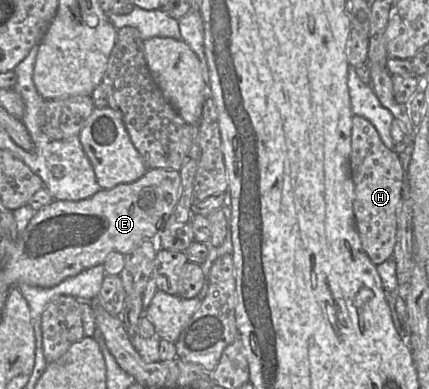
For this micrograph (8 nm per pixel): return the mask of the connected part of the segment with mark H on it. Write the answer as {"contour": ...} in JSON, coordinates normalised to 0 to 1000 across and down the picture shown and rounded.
{"contour":[[[828,293],[821,303],[814,422],[825,476],[828,581],[844,640],[879,684],[916,656],[939,527],[942,437],[925,393],[893,370],[874,326],[848,301]]]}

